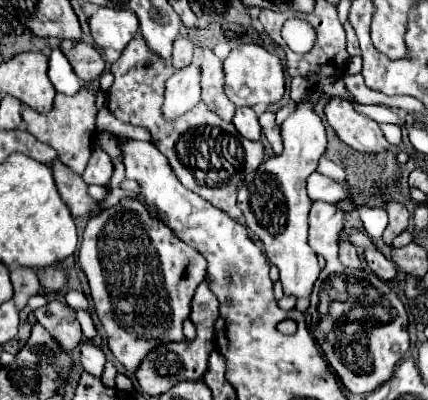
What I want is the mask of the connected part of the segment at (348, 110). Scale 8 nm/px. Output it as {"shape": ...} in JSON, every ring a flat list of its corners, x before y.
{"shape":[[332,97,326,105,326,119,336,135,356,151,382,153,390,149,380,125,374,119,358,113,346,99]]}

